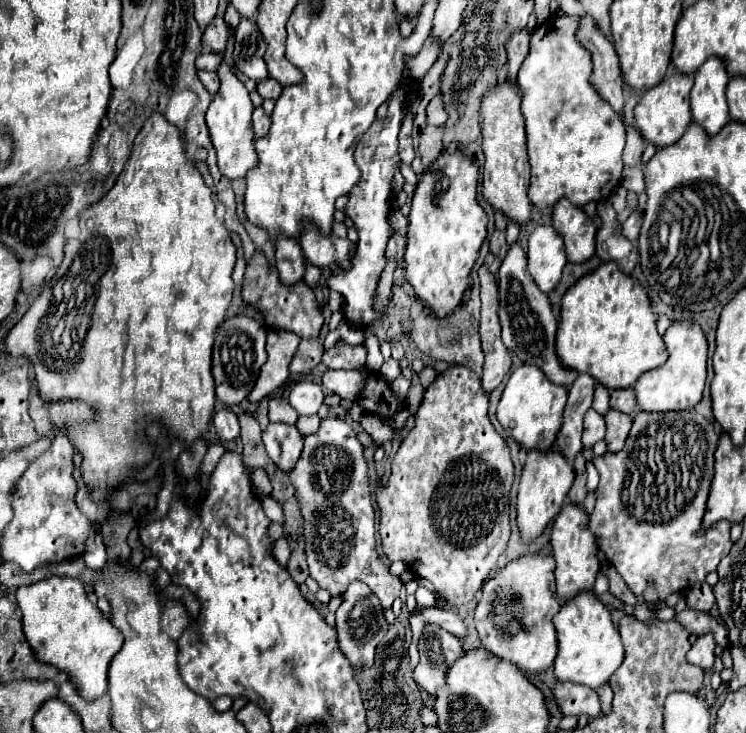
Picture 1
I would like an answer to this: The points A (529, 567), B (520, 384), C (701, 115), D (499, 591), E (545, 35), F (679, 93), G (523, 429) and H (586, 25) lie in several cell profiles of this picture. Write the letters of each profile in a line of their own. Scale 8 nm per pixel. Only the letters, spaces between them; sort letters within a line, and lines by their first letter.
A D
B G
C
E
F
H

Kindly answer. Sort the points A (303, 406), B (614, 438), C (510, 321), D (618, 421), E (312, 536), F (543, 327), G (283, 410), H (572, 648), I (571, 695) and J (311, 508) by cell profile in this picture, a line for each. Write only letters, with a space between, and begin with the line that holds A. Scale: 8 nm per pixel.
A
B D
C F
E J
G
H
I

